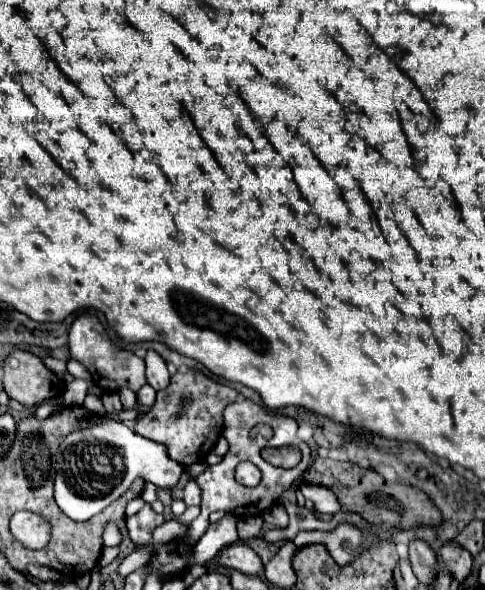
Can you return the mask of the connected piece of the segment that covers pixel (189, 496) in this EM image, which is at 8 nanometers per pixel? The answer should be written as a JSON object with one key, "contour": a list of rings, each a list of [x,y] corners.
{"contour":[[[188,481],[184,487],[184,503],[190,505],[200,505],[200,487],[196,485],[196,481]]]}

